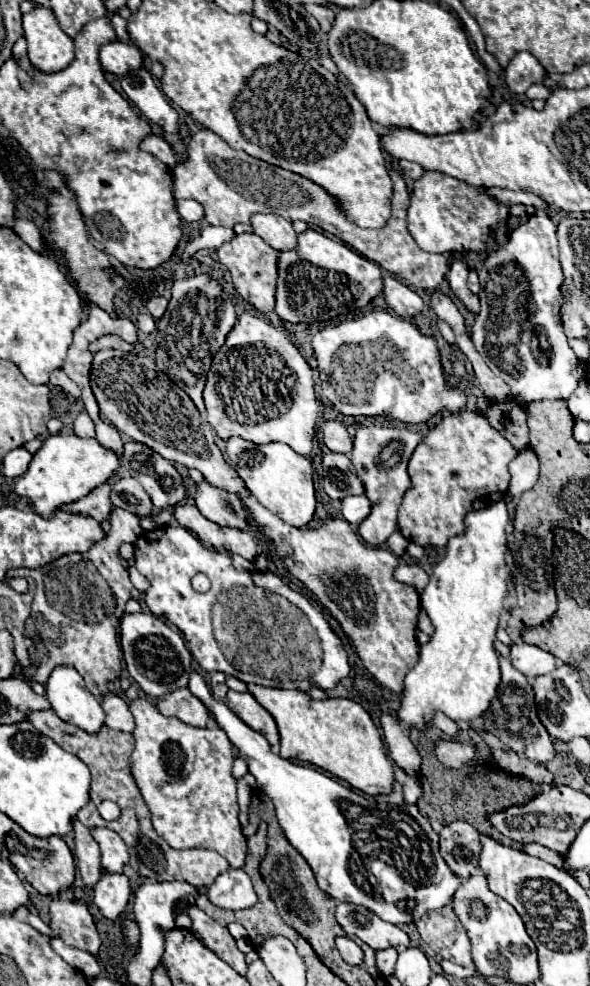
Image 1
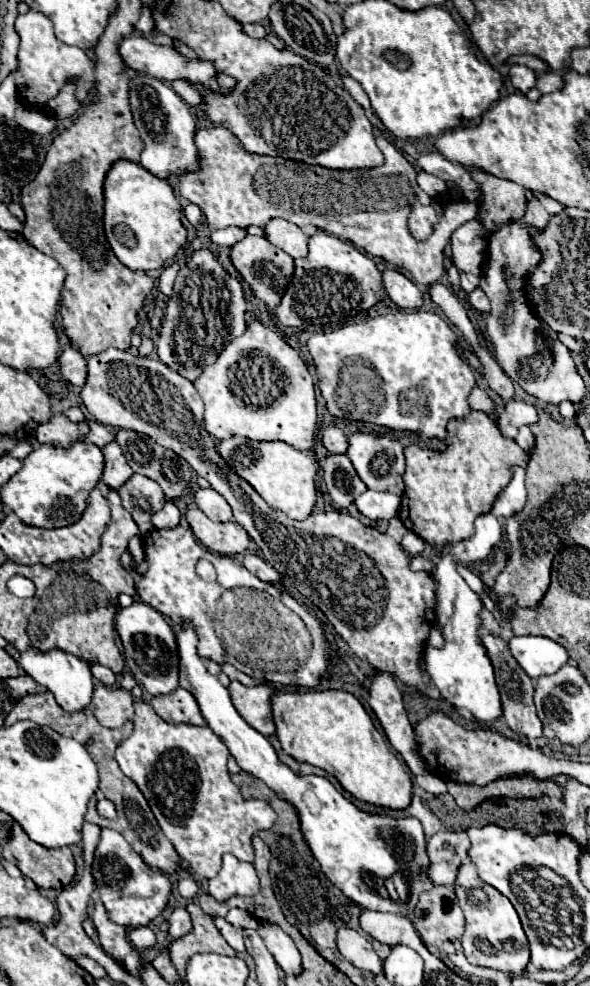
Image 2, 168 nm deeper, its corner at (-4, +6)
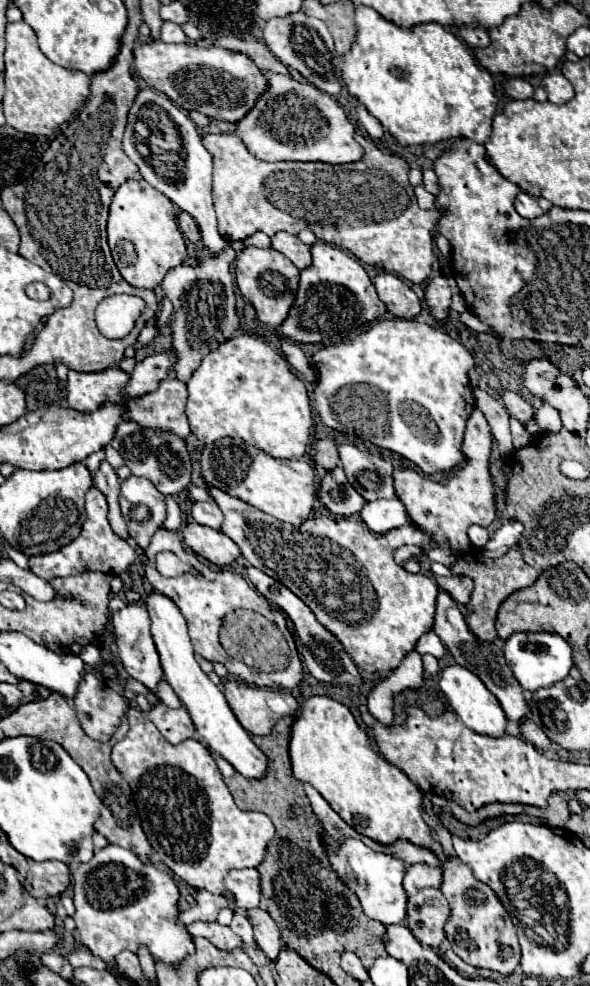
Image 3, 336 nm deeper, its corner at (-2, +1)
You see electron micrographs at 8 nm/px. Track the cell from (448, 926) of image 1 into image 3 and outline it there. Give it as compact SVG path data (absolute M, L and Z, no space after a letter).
M420 889L408 899L408 929L412 935L432 949L440 949L446 939L444 925L448 923L450 909L440 889Z

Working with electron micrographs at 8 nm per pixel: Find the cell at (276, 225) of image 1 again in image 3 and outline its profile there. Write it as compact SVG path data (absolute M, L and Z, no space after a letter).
M276 233L272 237L272 247L276 251L280 251L282 255L286 255L298 269L304 269L310 265L312 257L310 257L310 247L304 245L296 235L290 235L290 233Z

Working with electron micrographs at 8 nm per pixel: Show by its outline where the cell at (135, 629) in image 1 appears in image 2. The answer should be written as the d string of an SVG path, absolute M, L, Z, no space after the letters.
M140 600L128 608L120 608L116 614L116 632L122 640L124 660L130 674L148 694L170 694L178 688L178 644L174 640L174 630L158 610Z

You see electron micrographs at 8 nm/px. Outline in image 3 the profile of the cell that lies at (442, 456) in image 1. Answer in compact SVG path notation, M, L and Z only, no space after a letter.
M474 409L462 441L462 453L466 457L464 467L454 471L450 477L442 481L434 481L432 477L416 471L416 469L396 469L394 471L394 487L398 499L404 503L410 521L430 535L432 543L448 543L452 551L458 555L470 551L470 525L488 527L496 519L496 485L490 474L490 445L492 433L486 417L480 409Z

